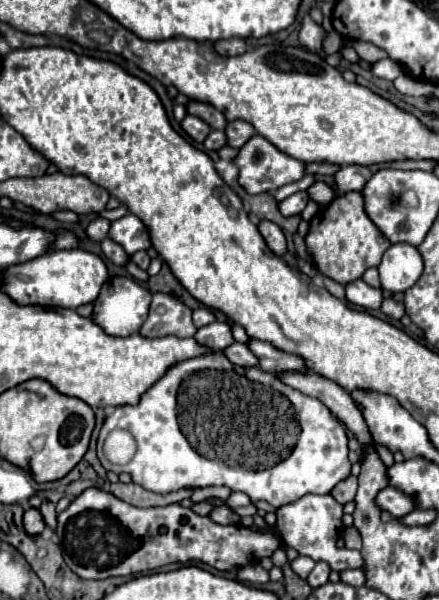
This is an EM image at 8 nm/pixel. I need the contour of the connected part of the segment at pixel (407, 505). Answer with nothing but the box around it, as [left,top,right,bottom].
[374,487,414,517]

